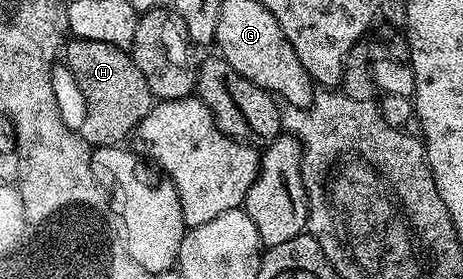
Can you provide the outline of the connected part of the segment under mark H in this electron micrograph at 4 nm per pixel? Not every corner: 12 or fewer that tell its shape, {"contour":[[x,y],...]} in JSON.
{"contour":[[69,38],[62,63],[93,148],[123,144],[154,106],[123,47]]}

